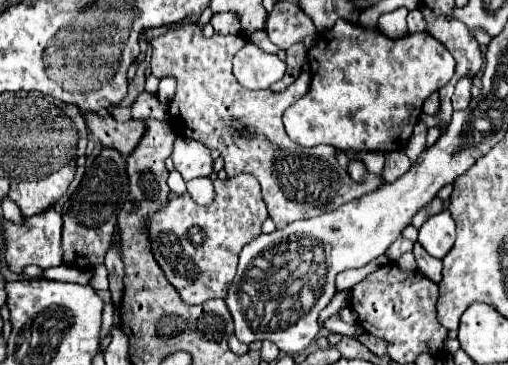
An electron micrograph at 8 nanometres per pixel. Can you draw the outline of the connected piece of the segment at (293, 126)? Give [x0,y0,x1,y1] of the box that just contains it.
[283,19,455,153]

